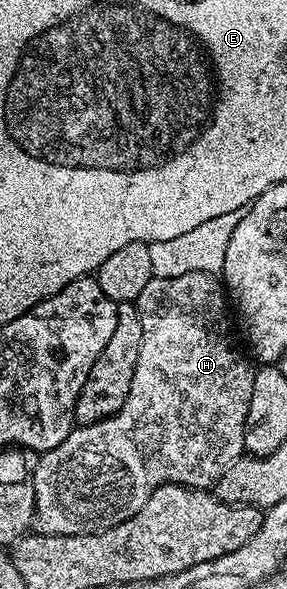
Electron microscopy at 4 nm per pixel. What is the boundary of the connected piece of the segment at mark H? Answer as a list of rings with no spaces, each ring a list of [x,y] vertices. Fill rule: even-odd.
[[[183,273],[183,277],[167,277],[166,279],[155,277],[151,281],[147,281],[143,293],[139,293],[135,302],[139,317],[143,321],[143,345],[139,345],[139,361],[135,361],[135,377],[131,377],[131,389],[127,401],[123,401],[121,408],[103,421],[74,426],[72,433],[62,443],[55,445],[55,449],[44,452],[38,458],[33,474],[33,480],[35,481],[33,522],[36,534],[90,535],[96,531],[106,531],[123,521],[127,521],[127,517],[135,517],[135,513],[139,513],[139,509],[143,509],[143,505],[147,505],[151,493],[155,493],[155,489],[159,489],[163,485],[177,483],[180,487],[212,488],[218,477],[234,461],[246,454],[245,424],[247,423],[247,409],[251,405],[251,389],[253,388],[255,367],[247,358],[246,352],[242,348],[241,352],[233,344],[233,335],[229,332],[231,311],[227,306],[227,295],[222,284],[214,276],[207,273]]]

